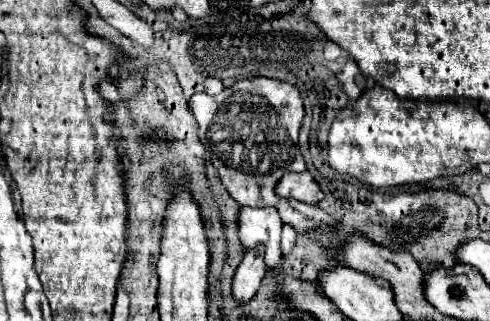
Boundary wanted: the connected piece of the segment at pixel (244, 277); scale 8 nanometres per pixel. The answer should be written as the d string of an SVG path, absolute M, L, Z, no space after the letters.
M261 248L247 252L233 276L233 298L237 304L247 304L259 290L259 284L265 276L265 264L261 256Z

